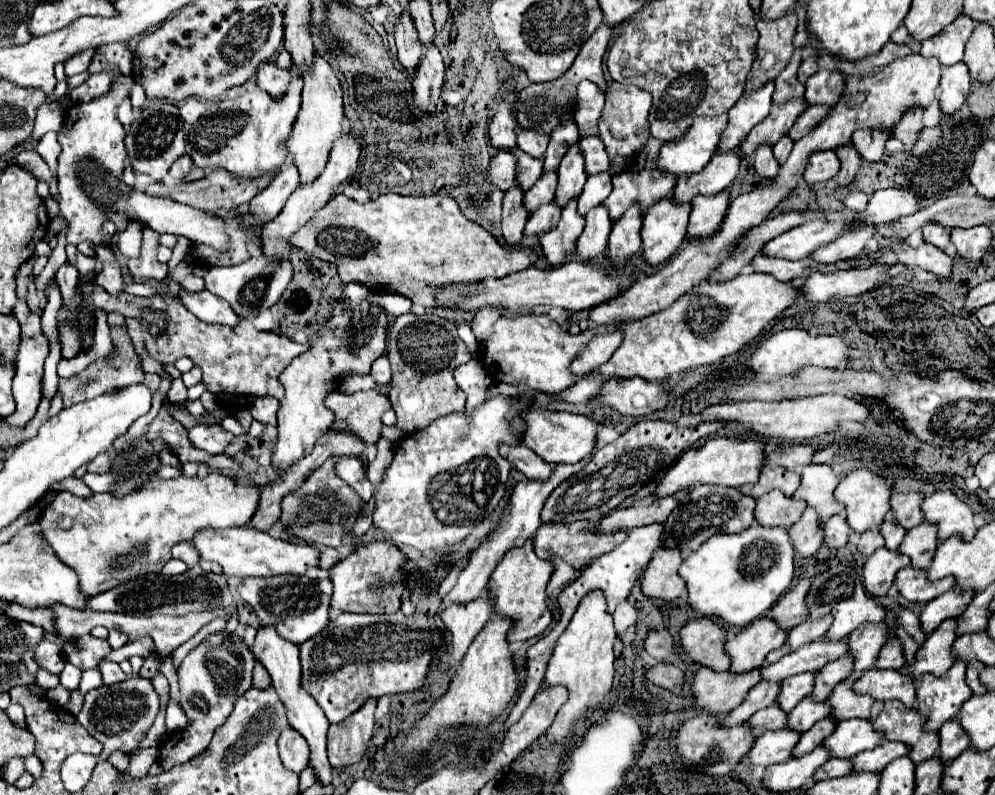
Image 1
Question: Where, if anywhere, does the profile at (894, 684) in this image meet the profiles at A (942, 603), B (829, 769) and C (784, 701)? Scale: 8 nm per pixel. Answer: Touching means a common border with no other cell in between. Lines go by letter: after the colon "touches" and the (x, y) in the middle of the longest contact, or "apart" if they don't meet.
A: apart
B: apart
C: apart

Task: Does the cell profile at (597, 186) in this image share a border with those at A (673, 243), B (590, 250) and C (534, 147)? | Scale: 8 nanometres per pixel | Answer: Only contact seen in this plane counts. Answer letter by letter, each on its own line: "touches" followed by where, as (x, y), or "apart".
A: apart
B: touches (592, 207)
C: apart

